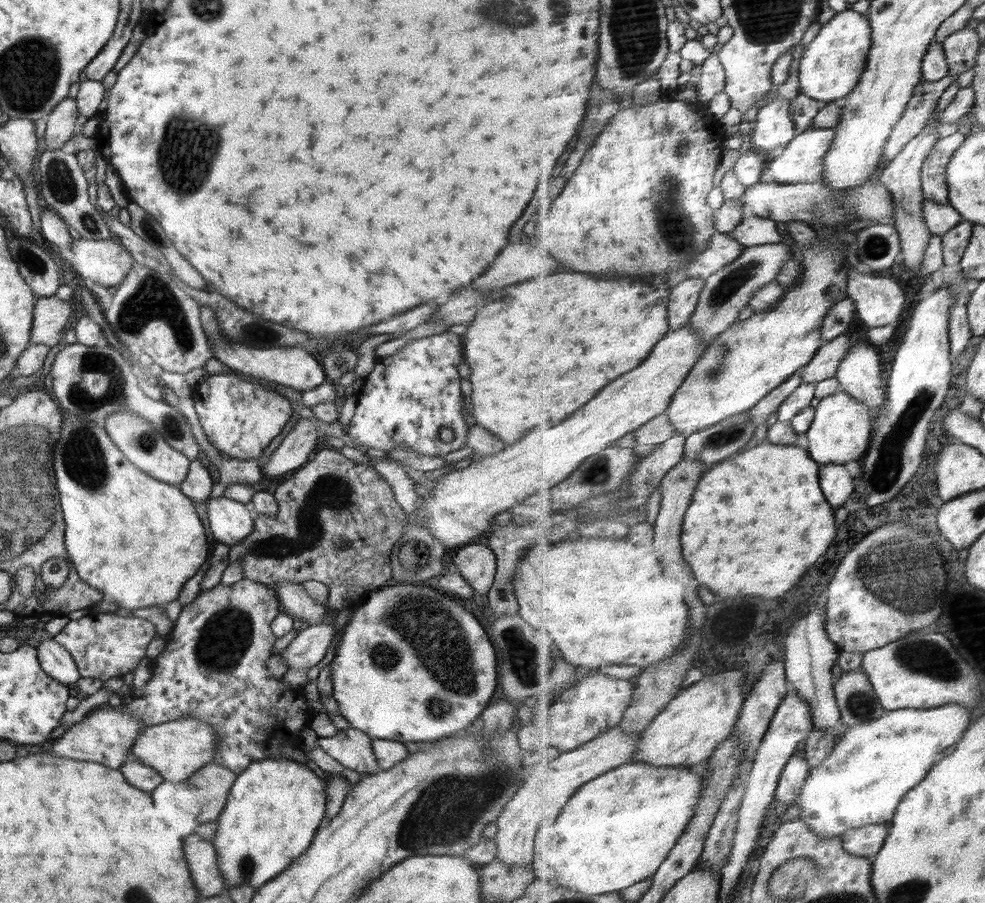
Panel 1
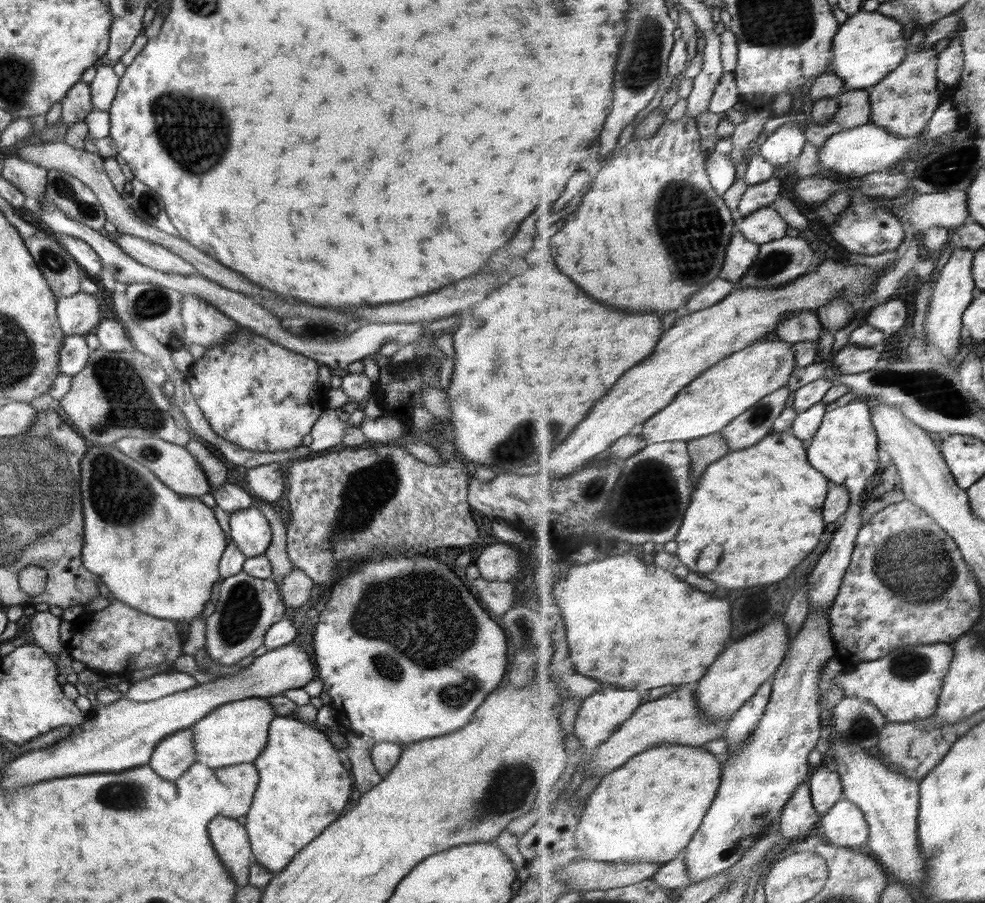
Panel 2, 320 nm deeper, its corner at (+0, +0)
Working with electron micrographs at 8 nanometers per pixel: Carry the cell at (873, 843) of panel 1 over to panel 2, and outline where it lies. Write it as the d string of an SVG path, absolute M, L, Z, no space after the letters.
M843 798L828 814L823 815L819 827L828 842L840 847L859 849L862 844L869 844L871 840L871 826L864 809L848 799Z

